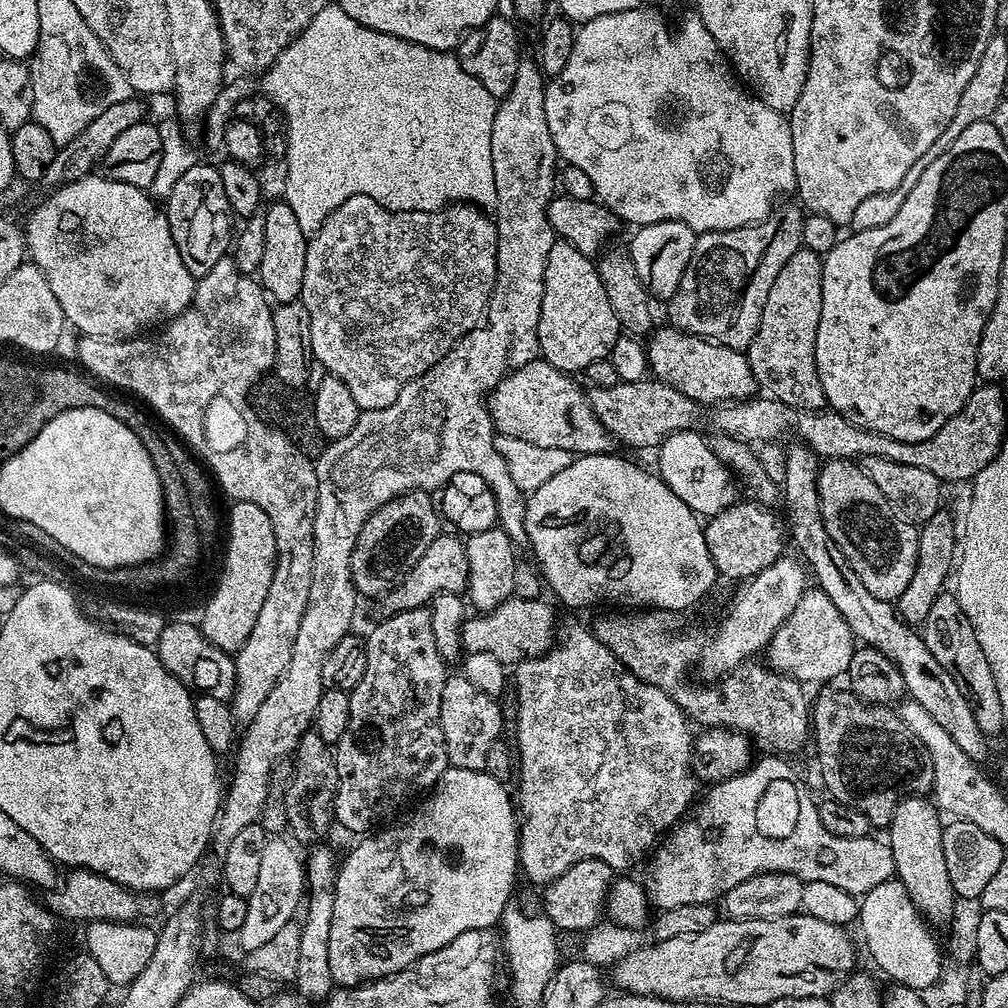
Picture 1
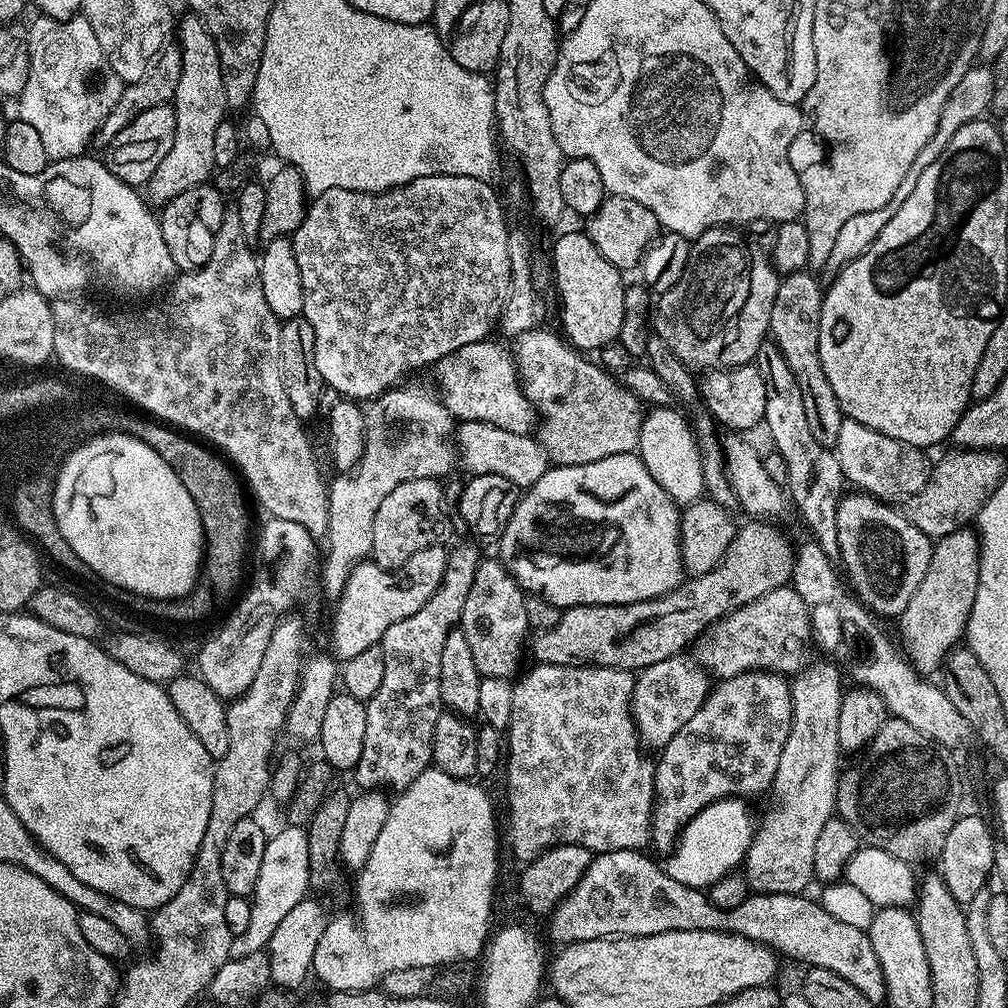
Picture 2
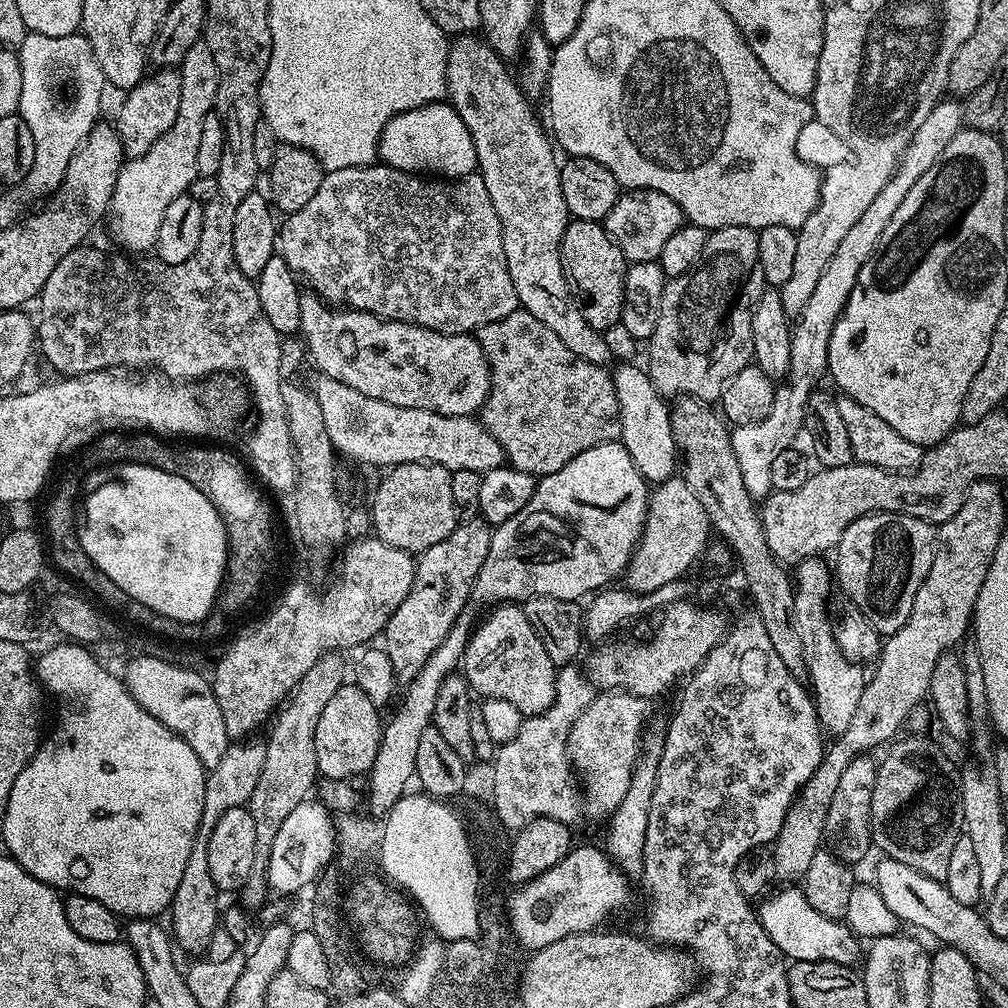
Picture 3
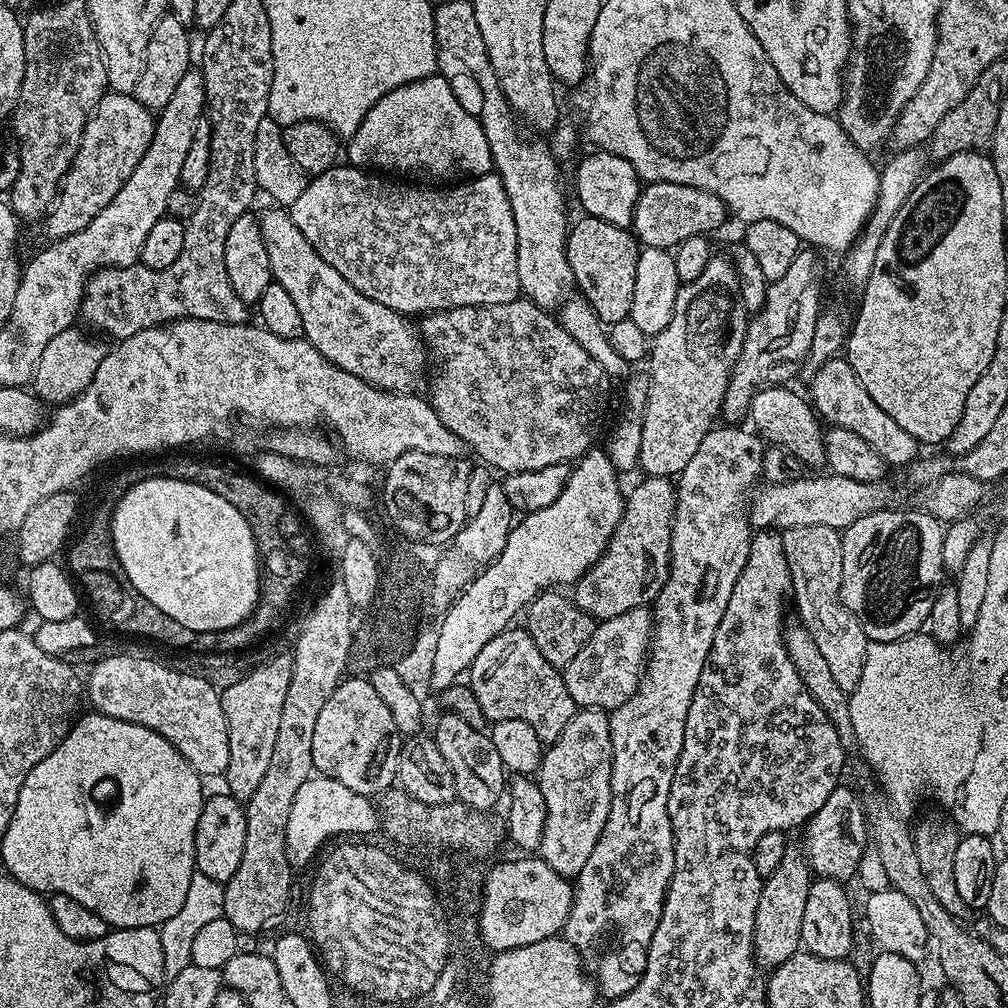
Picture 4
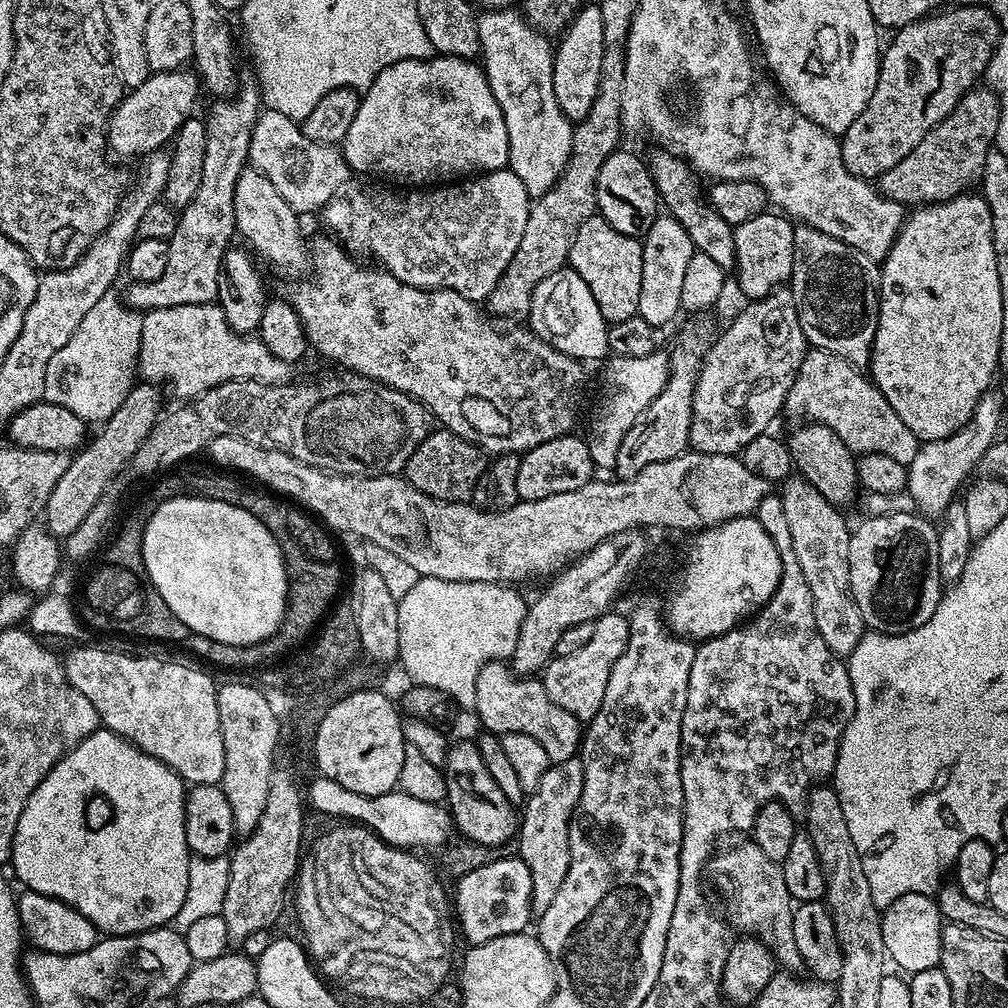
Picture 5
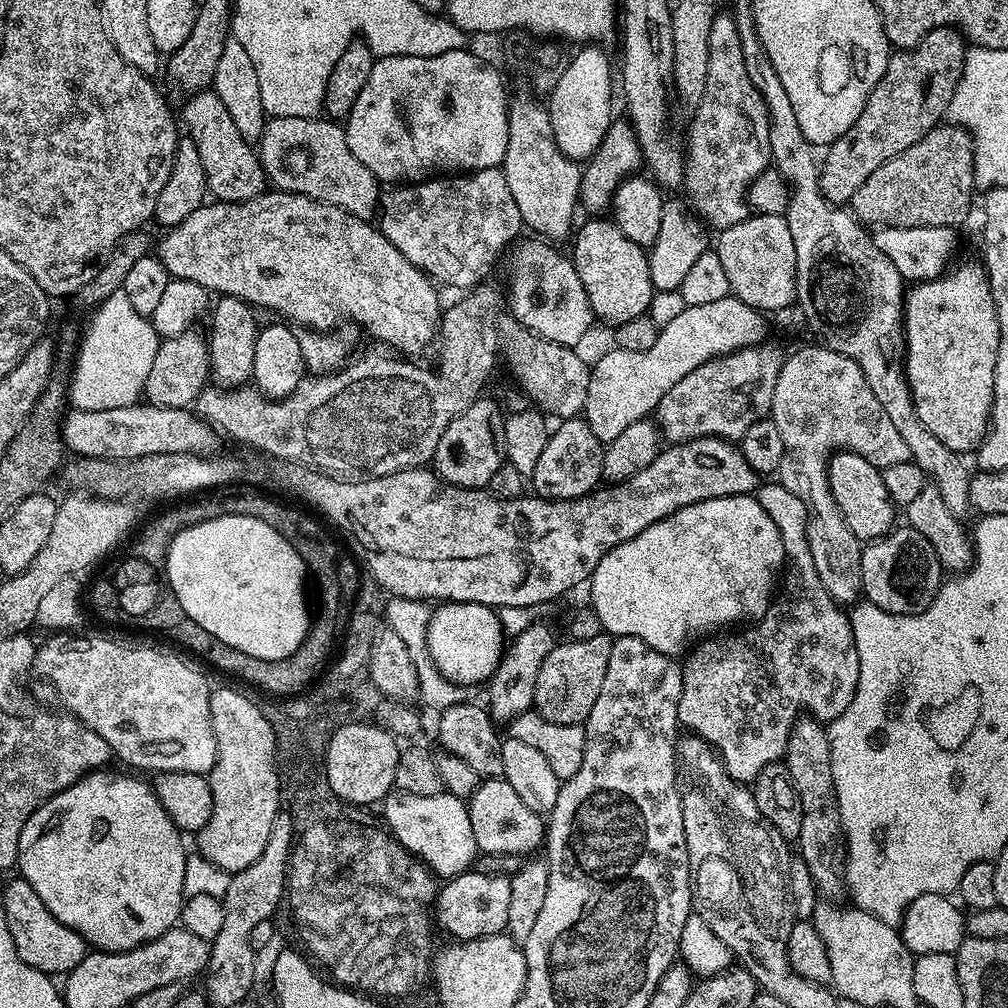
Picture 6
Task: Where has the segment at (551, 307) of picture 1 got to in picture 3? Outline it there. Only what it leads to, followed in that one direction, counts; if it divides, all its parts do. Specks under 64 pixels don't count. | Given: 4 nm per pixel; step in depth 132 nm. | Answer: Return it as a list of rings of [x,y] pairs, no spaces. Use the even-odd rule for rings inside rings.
[[[577,219],[569,222],[562,234],[560,257],[564,259],[568,279],[586,322],[602,333],[610,326],[619,324],[624,305],[624,275],[628,272],[629,263],[603,223]]]

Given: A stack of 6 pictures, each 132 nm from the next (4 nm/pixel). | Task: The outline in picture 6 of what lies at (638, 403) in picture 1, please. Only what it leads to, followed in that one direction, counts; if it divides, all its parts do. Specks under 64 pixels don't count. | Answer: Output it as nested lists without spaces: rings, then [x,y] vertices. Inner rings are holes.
[[[265,190],[240,204],[201,204],[186,222],[163,233],[158,255],[173,280],[198,282],[210,294],[236,296],[257,309],[270,308],[280,315],[277,317],[293,325],[301,324],[299,327],[304,330],[327,332],[343,325],[343,320],[353,320],[374,339],[416,354],[438,336],[442,303],[436,293],[437,285],[427,272],[410,263],[375,223],[367,222],[363,215],[301,193]]]

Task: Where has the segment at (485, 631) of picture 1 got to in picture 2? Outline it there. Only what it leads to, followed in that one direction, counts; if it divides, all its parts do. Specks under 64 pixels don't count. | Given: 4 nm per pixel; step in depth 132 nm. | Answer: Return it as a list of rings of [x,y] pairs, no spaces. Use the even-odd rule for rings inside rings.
[[[772,522],[743,525],[714,570],[685,579],[665,596],[633,604],[583,604],[563,609],[554,626],[539,629],[531,637],[530,656],[554,666],[639,670],[681,655],[684,647],[695,645],[712,624],[791,581],[794,548],[776,527]]]

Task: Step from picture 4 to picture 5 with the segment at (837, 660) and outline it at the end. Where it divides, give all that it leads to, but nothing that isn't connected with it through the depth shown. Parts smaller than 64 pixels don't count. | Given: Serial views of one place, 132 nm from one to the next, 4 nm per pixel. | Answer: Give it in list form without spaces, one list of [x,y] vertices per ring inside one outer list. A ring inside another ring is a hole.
[[[796,474],[791,478],[783,481],[782,499],[784,501],[784,509],[786,510],[786,522],[790,525],[790,538],[794,538],[794,554],[798,554],[798,566],[802,566],[802,574],[806,578],[806,586],[810,586],[810,594],[814,602],[814,622],[818,622],[818,634],[822,634],[822,642],[826,642],[826,646],[830,646],[830,650],[836,656],[847,658],[854,650],[854,646],[858,646],[858,642],[864,637],[866,625],[862,614],[858,610],[856,603],[852,601],[852,591],[850,590],[850,538],[852,537],[850,531],[850,524],[844,521],[844,516],[837,505],[830,503],[826,498],[822,498],[822,494],[818,494],[818,490],[814,490],[814,486],[810,486],[808,481],[803,476]]]

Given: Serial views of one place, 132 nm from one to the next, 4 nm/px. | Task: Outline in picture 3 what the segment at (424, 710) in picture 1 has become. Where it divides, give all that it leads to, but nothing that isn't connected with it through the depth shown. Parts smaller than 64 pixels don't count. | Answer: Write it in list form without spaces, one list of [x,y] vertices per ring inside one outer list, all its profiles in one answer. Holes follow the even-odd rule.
[[[468,518],[457,523],[455,530],[445,540],[419,553],[410,594],[402,598],[402,606],[394,610],[390,622],[386,622],[382,633],[382,647],[384,653],[390,658],[390,666],[394,666],[397,685],[407,686],[414,678],[418,678],[418,672],[426,666],[434,650],[442,646],[454,622],[458,622],[458,618],[469,607],[468,604],[472,600],[472,587],[478,578],[478,570],[482,570],[482,562],[486,562],[486,554],[490,550],[492,533],[493,529],[483,519]]]

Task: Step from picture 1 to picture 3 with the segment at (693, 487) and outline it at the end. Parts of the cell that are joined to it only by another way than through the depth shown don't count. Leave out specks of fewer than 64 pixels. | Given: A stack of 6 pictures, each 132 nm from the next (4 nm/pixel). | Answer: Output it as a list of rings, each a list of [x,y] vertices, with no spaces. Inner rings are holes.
[[[620,362],[611,373],[614,390],[620,403],[619,443],[630,454],[634,466],[644,475],[649,485],[655,486],[669,480],[678,468],[678,449],[674,430],[672,429],[672,413],[665,397],[654,386],[647,371],[639,368],[636,362]],[[665,404],[665,405],[664,405]]]

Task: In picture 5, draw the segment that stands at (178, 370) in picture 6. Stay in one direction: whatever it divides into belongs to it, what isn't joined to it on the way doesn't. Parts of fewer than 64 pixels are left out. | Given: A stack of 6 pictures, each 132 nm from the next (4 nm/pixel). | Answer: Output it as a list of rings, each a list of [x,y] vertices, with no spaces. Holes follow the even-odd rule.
[[[137,383],[126,394],[125,401],[113,416],[104,421],[96,438],[94,436],[69,459],[66,474],[58,478],[54,490],[50,490],[50,498],[44,503],[42,520],[53,536],[67,538],[101,503],[100,495],[107,490],[116,471],[131,463],[138,446],[142,446],[142,442],[162,415],[160,391],[157,385]]]

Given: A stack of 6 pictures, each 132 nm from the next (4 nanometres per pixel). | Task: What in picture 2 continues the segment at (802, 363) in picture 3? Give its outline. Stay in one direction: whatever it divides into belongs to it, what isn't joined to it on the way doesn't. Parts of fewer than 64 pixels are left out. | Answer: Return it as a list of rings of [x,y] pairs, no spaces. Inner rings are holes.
[[[974,66],[970,70],[966,70],[966,74],[962,74],[962,82],[958,82],[958,86],[954,86],[954,90],[950,90],[950,98],[946,98],[946,106],[942,106],[942,118],[938,118],[938,130],[934,130],[934,138],[930,138],[930,142],[926,142],[926,146],[922,146],[922,150],[914,157],[914,163],[910,166],[910,170],[906,170],[906,178],[902,178],[902,183],[898,185],[898,190],[894,190],[890,202],[886,202],[886,206],[878,206],[878,210],[866,210],[866,214],[854,214],[854,218],[849,218],[844,223],[840,233],[836,235],[830,258],[826,258],[824,263],[823,271],[825,273],[840,272],[847,264],[854,262],[854,258],[861,256],[874,242],[874,238],[878,238],[878,234],[882,234],[886,222],[890,222],[890,218],[894,218],[894,214],[898,214],[898,206],[902,206],[902,202],[906,202],[906,198],[910,198],[910,193],[914,191],[918,178],[922,178],[922,173],[938,159],[938,154],[942,154],[942,150],[946,150],[946,146],[950,146],[950,138],[954,138],[954,134],[958,134],[958,130],[962,130],[962,126],[981,119],[991,109],[995,77],[991,67],[988,66]]]

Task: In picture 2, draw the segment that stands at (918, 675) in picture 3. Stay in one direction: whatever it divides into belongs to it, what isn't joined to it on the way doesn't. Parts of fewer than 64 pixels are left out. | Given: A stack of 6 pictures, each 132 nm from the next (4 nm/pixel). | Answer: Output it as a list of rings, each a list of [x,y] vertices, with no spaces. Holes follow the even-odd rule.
[[[971,527],[960,528],[933,545],[930,566],[907,603],[906,610],[898,618],[905,655],[921,675],[937,673],[948,653],[963,639],[977,593],[979,569],[979,535]]]

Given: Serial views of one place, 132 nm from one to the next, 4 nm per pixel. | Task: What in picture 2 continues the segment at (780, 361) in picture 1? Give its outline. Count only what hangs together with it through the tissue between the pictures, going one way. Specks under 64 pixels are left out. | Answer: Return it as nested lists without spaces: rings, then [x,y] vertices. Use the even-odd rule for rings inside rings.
[[[811,271],[791,272],[781,279],[778,294],[774,294],[774,310],[770,310],[771,343],[782,350],[782,358],[786,358],[786,366],[794,373],[798,386],[802,389],[802,402],[806,405],[806,419],[810,421],[810,430],[814,438],[822,446],[835,449],[838,442],[838,426],[842,426],[845,415],[838,406],[838,398],[834,398],[834,390],[826,378],[826,370],[822,370],[822,358],[818,354],[818,334],[822,318],[822,302],[825,289],[812,276]]]

